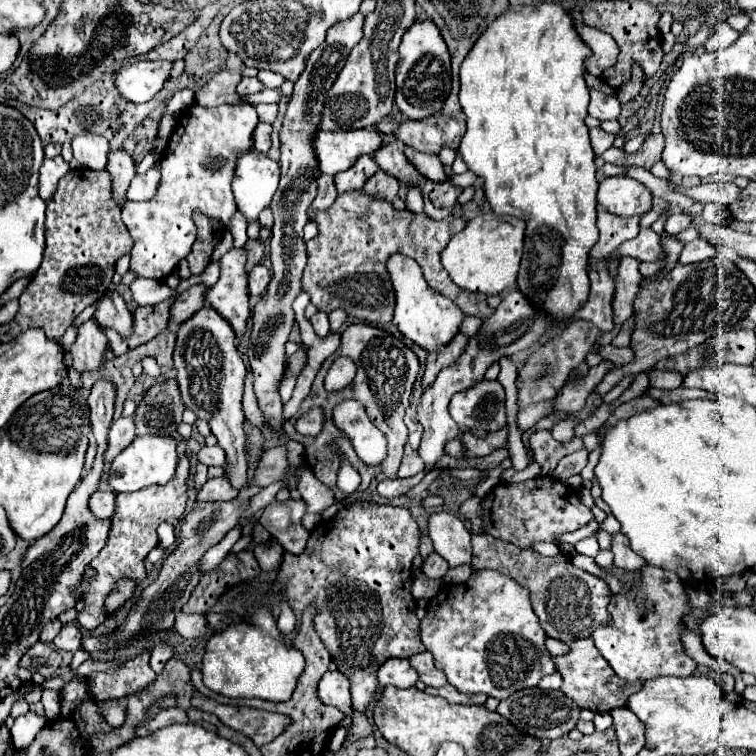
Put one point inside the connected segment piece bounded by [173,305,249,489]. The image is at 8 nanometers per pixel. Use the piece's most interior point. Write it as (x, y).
(210, 371)

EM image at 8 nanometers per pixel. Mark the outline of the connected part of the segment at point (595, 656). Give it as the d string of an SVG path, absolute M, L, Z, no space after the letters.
M579 639L571 643L571 653L555 657L553 659L557 663L557 669L563 677L563 687L561 691L573 699L581 709L589 709L593 713L609 713L617 707L625 707L629 695L633 695L635 691L641 689L641 683L629 683L629 681L621 681L613 669L609 669L609 663L601 657L601 653L597 653L597 647L593 645L591 639Z

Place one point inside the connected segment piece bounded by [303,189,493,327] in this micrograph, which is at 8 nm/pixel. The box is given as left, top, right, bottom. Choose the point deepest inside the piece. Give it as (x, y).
(346, 268)

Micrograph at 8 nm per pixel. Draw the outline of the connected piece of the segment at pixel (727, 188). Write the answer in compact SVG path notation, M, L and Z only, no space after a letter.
M733 182L702 183L699 187L691 187L691 189L683 187L683 185L677 185L677 191L702 204L714 202L725 207L733 203L733 201L737 201L739 195L741 195L741 189L737 189L737 185Z

